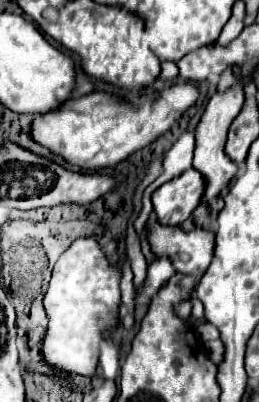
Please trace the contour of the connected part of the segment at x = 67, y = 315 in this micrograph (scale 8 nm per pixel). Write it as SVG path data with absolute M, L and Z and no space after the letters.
M93 238L75 240L57 260L49 290L45 294L49 324L43 340L43 356L49 366L79 376L91 376L95 372L99 362L99 340L117 324L121 304L119 280L121 272L107 260Z

